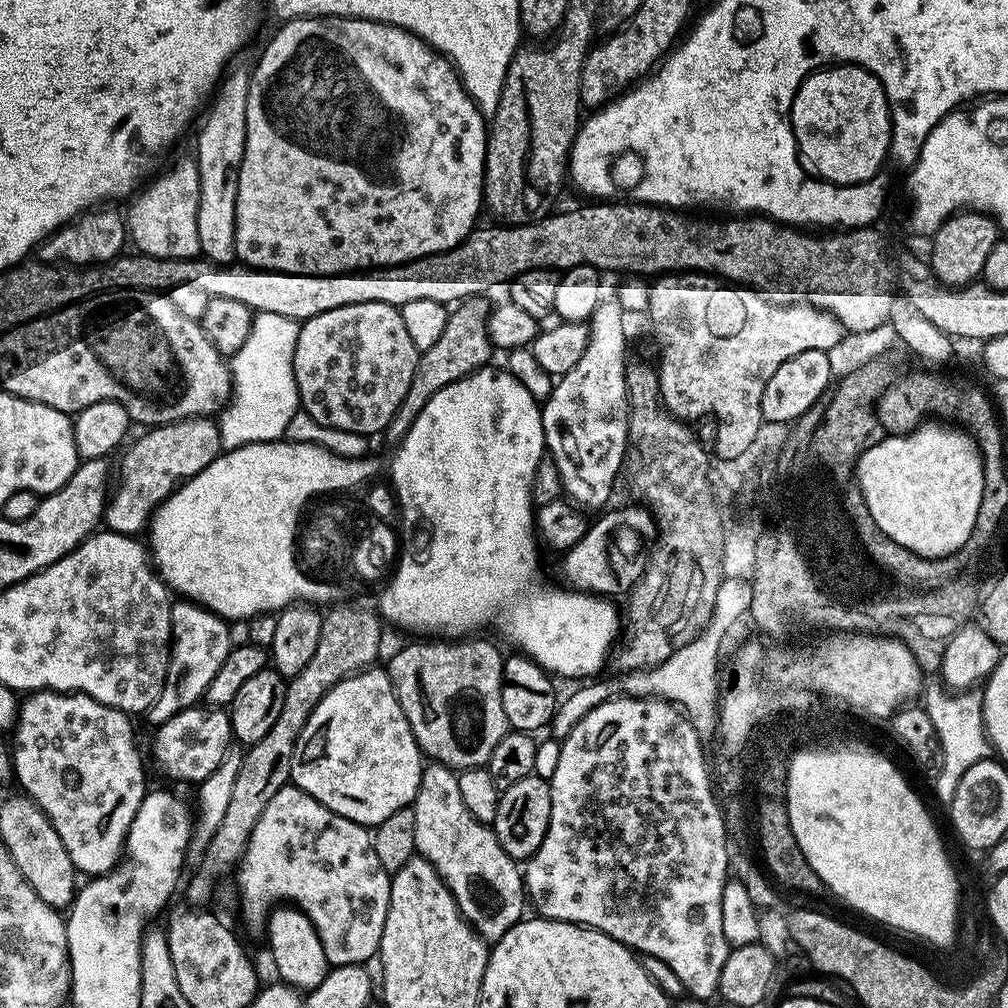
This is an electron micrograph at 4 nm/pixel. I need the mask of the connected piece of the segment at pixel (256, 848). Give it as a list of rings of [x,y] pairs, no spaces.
[[[289,782],[266,802],[266,810],[254,822],[254,830],[248,845],[235,869],[235,891],[240,896],[240,912],[248,928],[263,929],[268,923],[268,913],[281,902],[287,902],[305,912],[322,938],[322,950],[326,950],[329,965],[363,964],[380,951],[382,926],[386,926],[386,914],[390,902],[392,882],[390,873],[378,862],[374,854],[372,832],[365,825],[350,818],[342,818],[332,812],[322,802],[310,798],[310,794]]]

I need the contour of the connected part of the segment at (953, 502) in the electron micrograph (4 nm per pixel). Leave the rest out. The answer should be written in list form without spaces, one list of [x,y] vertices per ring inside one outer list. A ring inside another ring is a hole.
[[[931,423],[920,424],[917,428],[913,428],[911,432],[889,435],[876,445],[861,452],[854,464],[854,484],[855,487],[860,489],[865,506],[869,508],[870,517],[874,518],[874,522],[877,523],[882,534],[889,536],[898,545],[918,556],[924,556],[928,560],[939,560],[942,556],[953,556],[966,542],[966,538],[970,538],[970,534],[974,530],[974,518],[978,518],[978,506],[982,502],[986,491],[986,460],[978,447],[977,441],[967,431],[956,426],[949,426],[947,423],[944,423],[945,425]]]

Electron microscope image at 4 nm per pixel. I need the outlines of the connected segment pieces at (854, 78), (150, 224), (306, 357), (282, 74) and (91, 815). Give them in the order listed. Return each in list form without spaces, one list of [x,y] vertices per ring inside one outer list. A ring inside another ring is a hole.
[[[835,64],[812,72],[799,86],[792,99],[791,126],[799,155],[818,170],[825,183],[848,187],[873,180],[892,142],[892,116],[884,85],[872,72],[857,64]]]
[[[195,159],[176,160],[161,176],[154,176],[131,197],[132,205],[126,211],[126,236],[131,247],[133,244],[137,253],[154,258],[197,259],[200,179]]]
[[[358,302],[358,306],[326,310],[326,314],[318,314],[301,323],[298,342],[294,346],[294,378],[300,407],[314,418],[314,422],[322,422],[322,426],[375,437],[375,432],[376,435],[383,433],[398,406],[402,406],[402,398],[406,398],[406,390],[410,390],[410,378],[414,378],[418,361],[420,353],[406,331],[399,308],[386,302]]]
[[[325,16],[323,18],[297,18],[279,25],[281,28],[268,40],[268,45],[260,52],[260,61],[256,69],[251,69],[246,94],[246,146],[242,166],[238,174],[238,202],[236,203],[236,258],[239,263],[250,268],[265,268],[271,272],[289,272],[290,274],[310,274],[311,276],[329,276],[343,272],[358,272],[370,268],[388,268],[392,264],[405,264],[414,258],[422,258],[430,254],[438,254],[450,250],[463,242],[473,228],[477,227],[476,215],[482,212],[484,203],[484,159],[488,145],[488,129],[486,118],[474,101],[470,98],[460,77],[452,67],[448,57],[440,55],[424,40],[420,40],[413,32],[399,28],[393,24],[381,24],[378,20],[357,20],[346,16]]]
[[[34,692],[25,695],[20,700],[20,713],[16,716],[14,733],[16,732],[16,745],[10,748],[12,772],[14,780],[21,784],[23,795],[31,798],[40,809],[50,818],[54,830],[58,830],[58,838],[62,838],[62,846],[66,846],[66,854],[70,854],[70,862],[74,862],[77,873],[88,872],[89,877],[102,876],[112,871],[121,863],[120,851],[128,840],[128,831],[138,814],[138,806],[144,801],[146,787],[144,788],[144,762],[140,758],[140,748],[136,745],[136,732],[132,729],[129,713],[119,712],[116,708],[106,706],[94,698],[81,692]]]

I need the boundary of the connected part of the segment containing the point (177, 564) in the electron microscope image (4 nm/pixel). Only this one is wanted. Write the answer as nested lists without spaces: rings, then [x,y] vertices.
[[[283,438],[221,451],[210,466],[183,481],[152,513],[146,532],[152,539],[150,559],[160,579],[177,597],[209,608],[225,622],[249,621],[260,612],[276,614],[293,602],[327,605],[334,593],[304,584],[304,576],[292,568],[292,523],[296,520],[296,508],[300,508],[300,500],[308,492],[352,484],[360,476],[377,472],[378,466],[372,458],[346,458],[322,446],[294,444]]]

